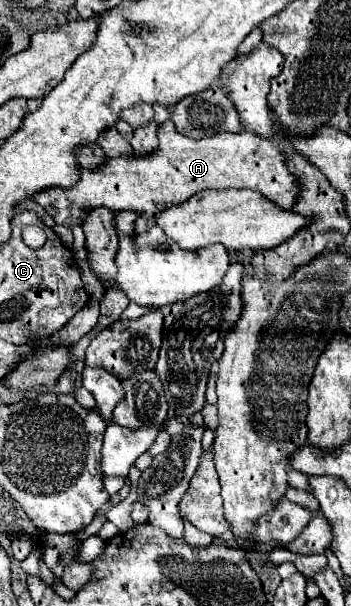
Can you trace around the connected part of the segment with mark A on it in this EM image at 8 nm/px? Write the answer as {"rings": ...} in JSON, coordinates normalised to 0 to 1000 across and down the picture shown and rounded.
{"rings":[[[479,200],[456,210],[456,246],[450,249],[439,249],[416,259],[308,262],[302,272],[279,282],[234,279],[217,309],[205,309],[205,312],[148,309],[148,312],[131,312],[120,318],[103,318],[97,332],[114,335],[160,368],[188,371],[188,375],[228,371],[239,365],[245,351],[268,342],[308,342],[325,351],[370,345],[370,348],[393,348],[399,355],[410,355],[422,361],[444,361],[450,338],[524,335],[530,328],[541,328],[547,322],[558,322],[564,315],[581,315],[581,312],[655,312],[655,309],[667,309],[667,312],[724,312],[724,315],[746,318],[752,325],[764,325],[769,332],[781,332],[792,342],[832,345],[843,338],[849,322],[855,322],[855,305],[849,305],[849,292],[821,282],[815,269],[821,269],[821,259],[803,249],[803,243],[792,243],[792,236],[741,229],[718,216],[627,219],[627,223],[610,223],[610,226],[581,226],[570,233],[553,233],[553,229],[536,229],[524,223],[507,223],[496,216],[496,206]]]}

